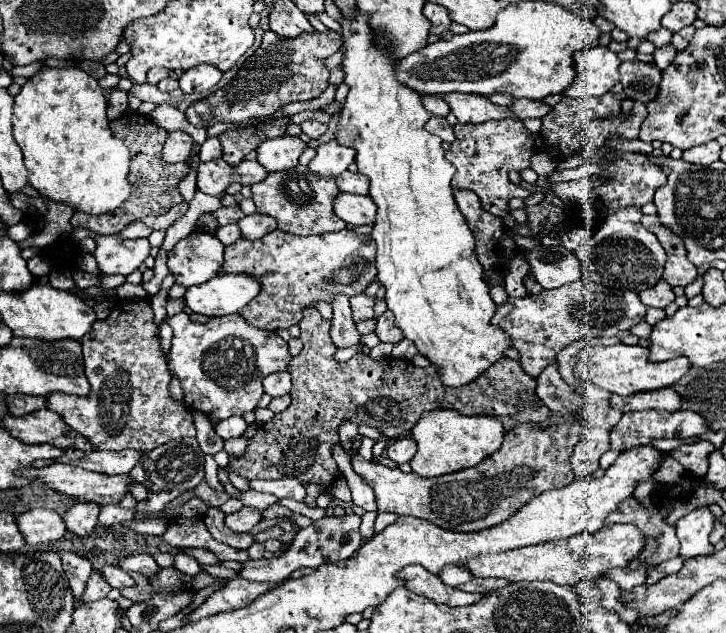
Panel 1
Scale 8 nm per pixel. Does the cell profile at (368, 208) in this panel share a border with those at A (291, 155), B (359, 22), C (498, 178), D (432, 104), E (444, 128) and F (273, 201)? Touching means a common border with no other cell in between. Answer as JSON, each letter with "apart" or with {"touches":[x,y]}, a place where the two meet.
{"A":"apart","B":{"touches":[375,205]},"C":"apart","D":"apart","E":"apart","F":{"touches":[335,212]}}

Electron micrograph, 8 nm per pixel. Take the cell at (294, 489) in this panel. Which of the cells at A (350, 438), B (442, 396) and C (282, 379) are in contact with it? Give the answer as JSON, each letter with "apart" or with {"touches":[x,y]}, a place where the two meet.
{"A":"apart","B":{"touches":[284,477]},"C":"apart"}

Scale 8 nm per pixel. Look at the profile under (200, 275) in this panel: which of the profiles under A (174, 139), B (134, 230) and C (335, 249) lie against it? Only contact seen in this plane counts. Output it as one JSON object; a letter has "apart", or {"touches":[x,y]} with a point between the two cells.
{"A":"apart","B":"apart","C":{"touches":[223,259]}}

